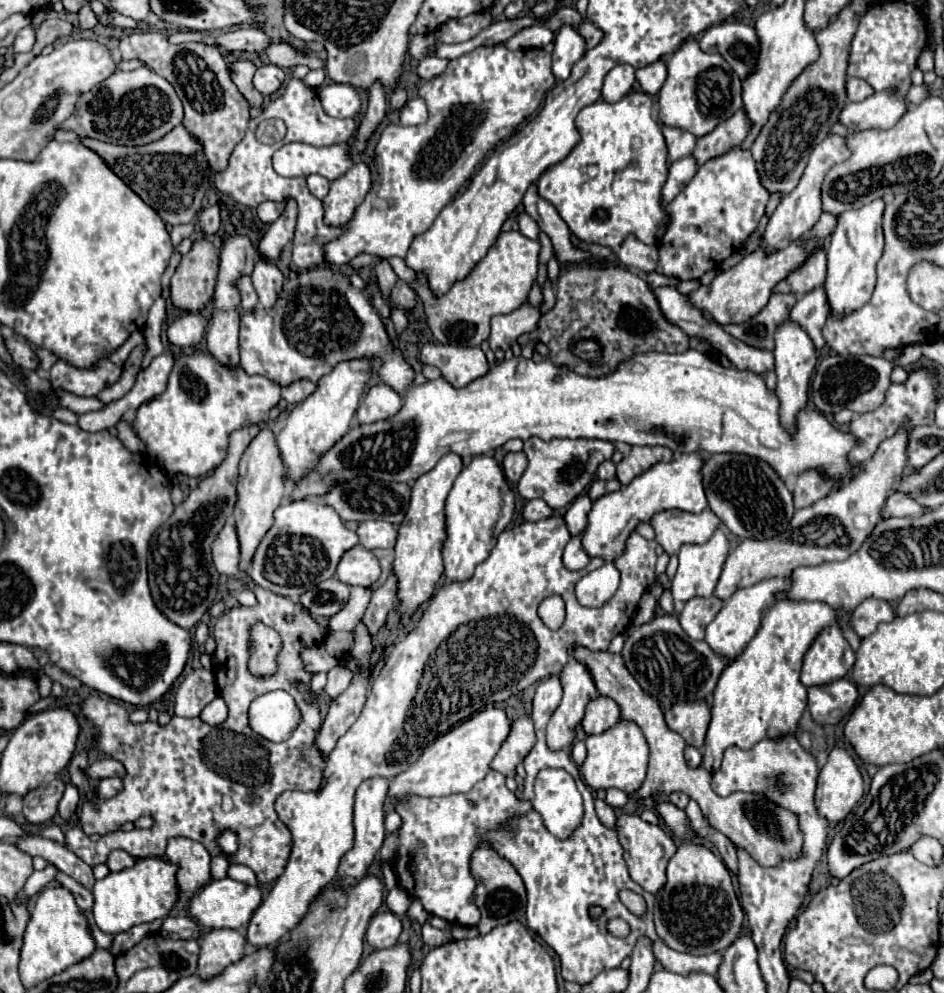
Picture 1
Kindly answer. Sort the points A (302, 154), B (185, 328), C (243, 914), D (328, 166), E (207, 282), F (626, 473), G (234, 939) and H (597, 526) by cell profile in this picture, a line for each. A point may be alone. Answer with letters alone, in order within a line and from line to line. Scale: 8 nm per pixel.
A D
B
C
E
F
G
H

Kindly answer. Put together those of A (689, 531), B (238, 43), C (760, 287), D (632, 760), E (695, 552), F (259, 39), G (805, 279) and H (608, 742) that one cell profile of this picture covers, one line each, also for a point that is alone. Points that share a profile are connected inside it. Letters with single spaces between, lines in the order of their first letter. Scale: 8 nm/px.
A
B F
C
D H
E
G

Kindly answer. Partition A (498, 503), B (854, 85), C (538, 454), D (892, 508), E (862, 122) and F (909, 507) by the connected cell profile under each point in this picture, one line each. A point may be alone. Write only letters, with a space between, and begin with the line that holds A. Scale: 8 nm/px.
A
B
C
D F
E

